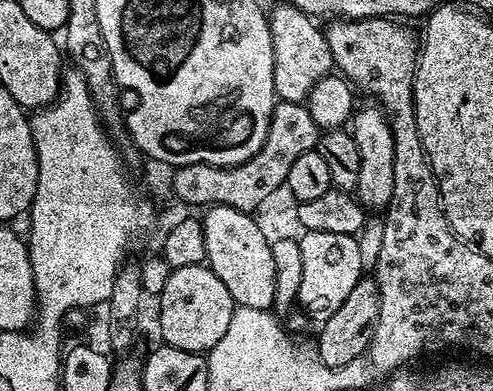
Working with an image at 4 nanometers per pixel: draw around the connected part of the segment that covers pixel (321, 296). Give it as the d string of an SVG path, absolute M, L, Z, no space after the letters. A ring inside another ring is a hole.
M305 232L298 239L300 258L304 265L298 294L298 307L306 310L316 321L326 320L348 298L358 279L364 275L362 270L362 247L359 240L344 233Z

